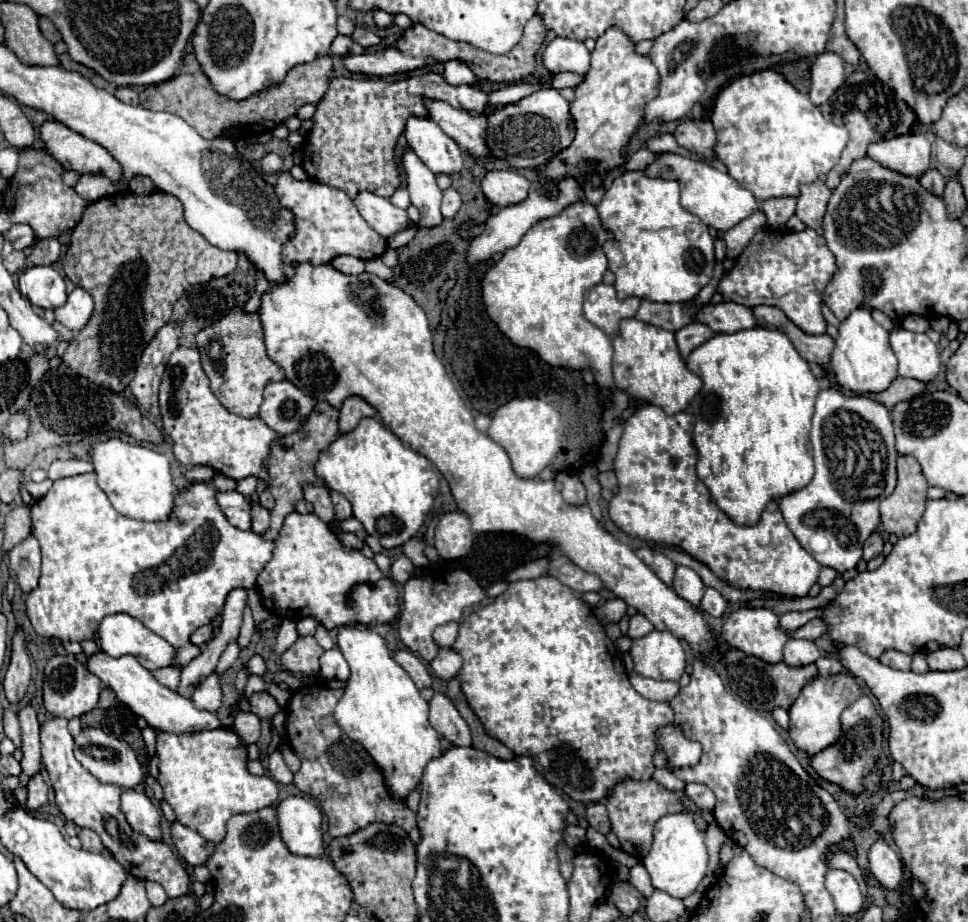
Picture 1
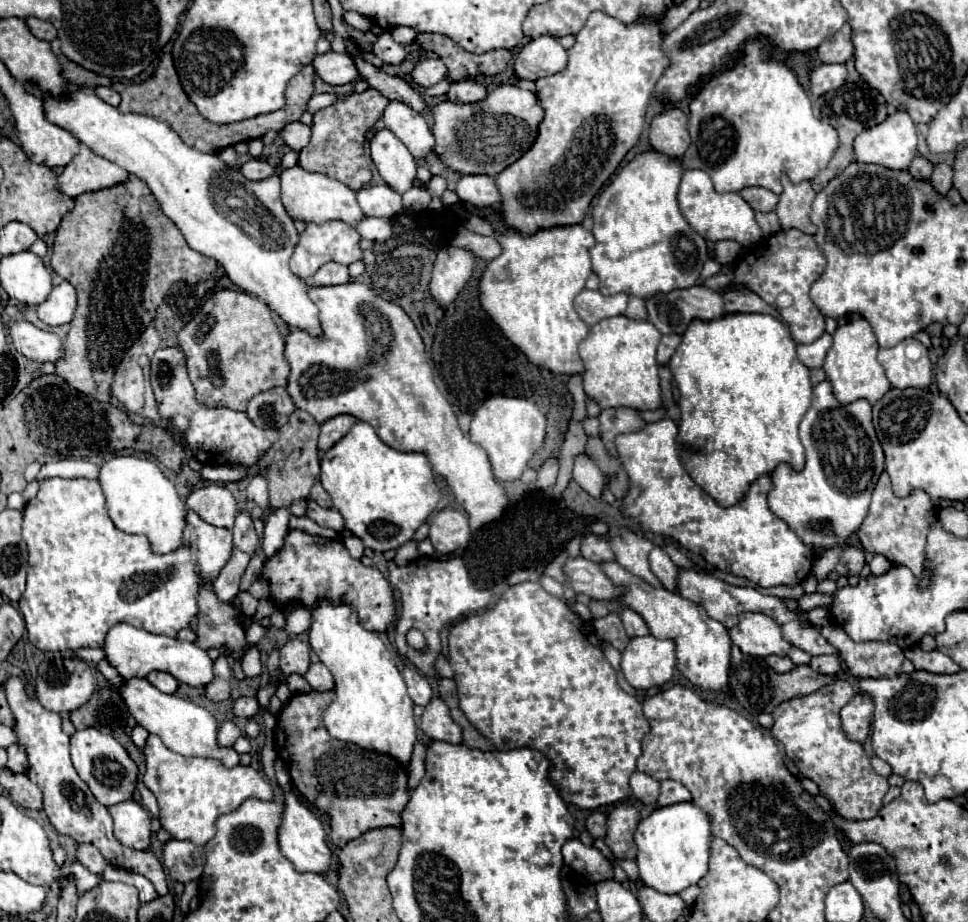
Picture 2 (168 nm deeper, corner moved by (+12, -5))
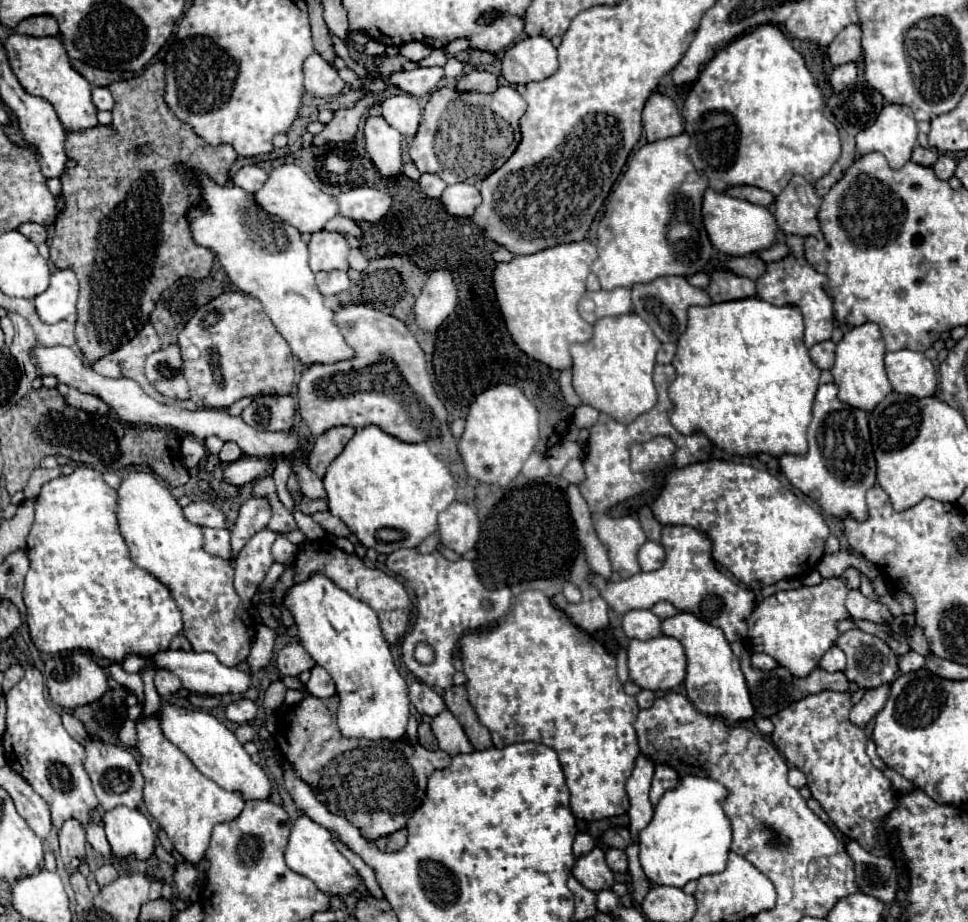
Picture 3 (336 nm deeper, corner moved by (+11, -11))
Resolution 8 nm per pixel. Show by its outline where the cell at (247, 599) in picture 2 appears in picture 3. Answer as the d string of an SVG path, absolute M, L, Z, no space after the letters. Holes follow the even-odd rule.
M263 529L255 537L251 537L245 547L237 553L233 567L235 567L235 591L245 603L247 609L251 609L251 597L263 583L269 567L273 565L271 545L275 541L277 533Z

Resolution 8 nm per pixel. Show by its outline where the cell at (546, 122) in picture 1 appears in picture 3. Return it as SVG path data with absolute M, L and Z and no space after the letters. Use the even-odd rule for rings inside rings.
M511 85L497 87L495 93L459 93L443 87L431 93L417 133L407 145L407 153L421 173L435 173L445 183L481 183L497 171L517 149L521 139L519 119L527 103Z

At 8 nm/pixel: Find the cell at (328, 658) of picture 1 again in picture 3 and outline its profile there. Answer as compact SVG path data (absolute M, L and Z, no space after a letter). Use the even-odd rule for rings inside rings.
M315 665L315 667L311 669L311 679L307 681L305 689L307 689L311 695L321 697L321 699L335 695L335 683L333 683L331 675L329 675L323 667L319 667L319 665Z

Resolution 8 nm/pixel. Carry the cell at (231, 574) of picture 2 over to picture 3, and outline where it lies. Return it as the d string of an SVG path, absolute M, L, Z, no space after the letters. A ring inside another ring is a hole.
M249 497L241 509L239 517L231 529L231 547L233 547L233 557L241 547L261 529L267 527L271 519L271 505L267 497Z

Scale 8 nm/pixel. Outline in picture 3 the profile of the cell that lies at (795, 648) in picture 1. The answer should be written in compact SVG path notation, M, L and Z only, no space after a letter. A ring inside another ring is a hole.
M753 653L753 655L751 655L751 665L753 665L755 669L767 671L767 669L773 669L773 667L777 667L777 661L775 661L773 657L765 655L765 653Z

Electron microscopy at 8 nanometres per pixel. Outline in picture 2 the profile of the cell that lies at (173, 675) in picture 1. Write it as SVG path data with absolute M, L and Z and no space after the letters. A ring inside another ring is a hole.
M152 671L146 677L154 687L158 687L162 693L176 693L178 689L178 681L170 675L170 673L160 673L160 671Z

